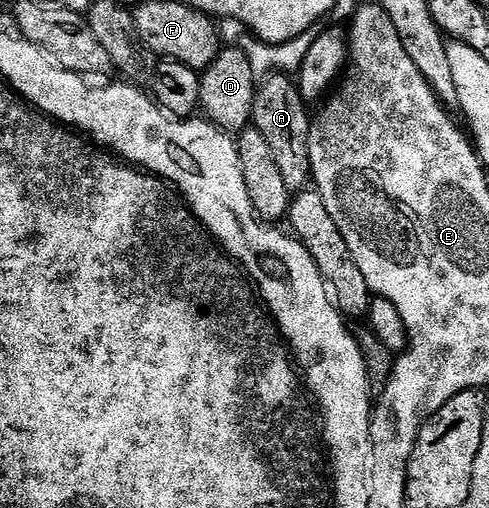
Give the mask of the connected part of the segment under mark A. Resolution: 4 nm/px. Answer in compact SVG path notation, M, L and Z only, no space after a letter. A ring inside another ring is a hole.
M272 73L259 84L254 109L252 110L251 126L266 137L270 144L270 150L274 152L274 161L278 161L278 169L282 172L282 181L286 181L286 189L289 193L303 191L309 186L312 177L310 165L310 129L312 119L309 104L300 95L300 88L292 83L287 74ZM265 82L265 83L264 83Z

